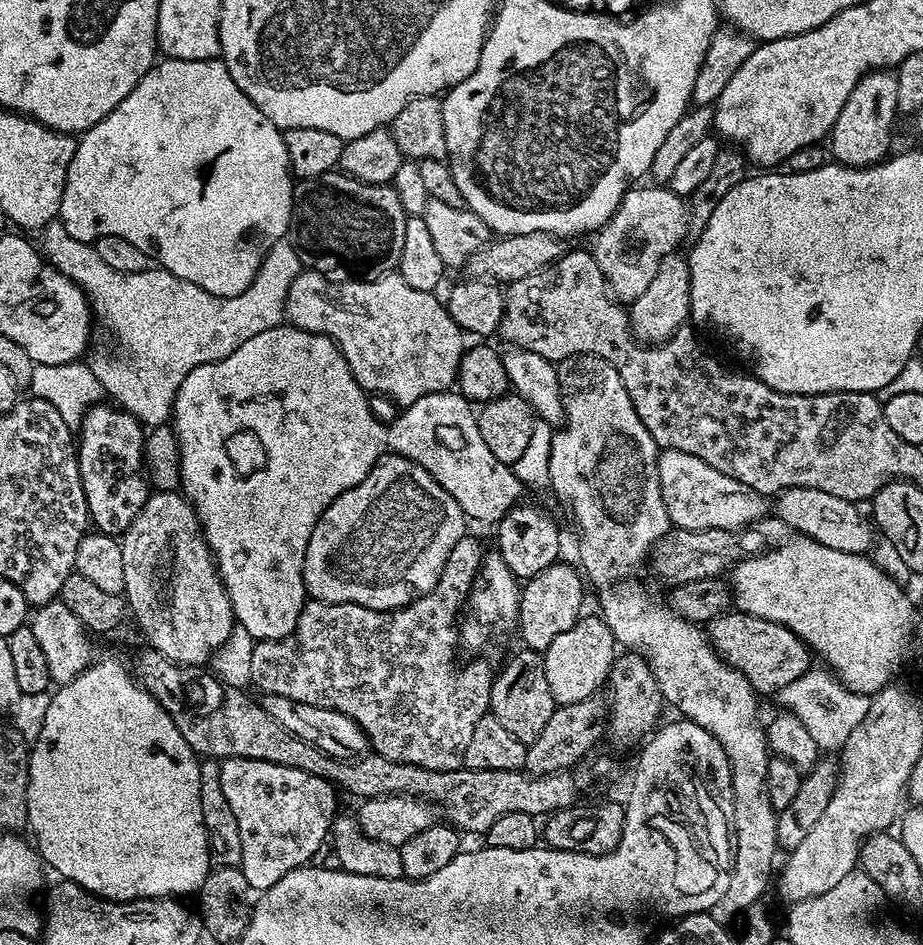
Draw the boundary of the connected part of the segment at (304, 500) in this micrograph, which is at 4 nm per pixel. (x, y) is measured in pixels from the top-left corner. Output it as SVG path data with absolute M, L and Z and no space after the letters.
M281 322L276 328L262 330L262 334L254 334L254 338L246 338L234 354L230 354L225 360L215 360L209 364L200 364L178 386L176 399L172 402L172 419L170 427L176 433L178 450L180 451L180 488L183 495L188 497L192 507L196 509L196 516L200 520L200 527L204 533L204 542L212 552L212 559L216 561L216 568L220 571L220 577L224 583L224 589L228 591L228 597L232 603L232 614L235 623L239 627L245 628L256 642L265 640L283 640L289 636L296 628L298 618L302 614L306 603L306 593L304 591L304 575L302 566L306 558L306 546L310 542L310 534L318 522L320 515L327 510L330 502L338 498L346 490L358 486L366 474L375 464L379 464L385 456L395 454L404 456L407 460L418 462L432 475L434 482L462 506L465 517L469 521L481 520L489 526L495 525L504 517L511 508L521 503L523 492L526 492L525 485L521 484L520 479L512 472L511 467L498 458L486 446L482 438L482 430L478 430L476 421L477 413L473 405L460 395L459 391L449 390L447 392L435 392L426 394L418 398L418 402L407 405L403 409L401 416L393 418L389 424L383 424L378 417L372 413L372 408L368 405L370 400L369 393L360 387L360 383L354 378L346 358L340 352L340 348L328 336L323 336L317 332L307 332L301 328L293 328L287 322Z

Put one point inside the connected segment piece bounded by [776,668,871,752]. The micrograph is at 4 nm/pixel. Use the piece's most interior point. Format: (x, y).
(828, 710)

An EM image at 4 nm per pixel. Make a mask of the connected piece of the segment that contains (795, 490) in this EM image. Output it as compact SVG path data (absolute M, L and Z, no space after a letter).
M810 486L787 488L774 500L775 516L786 522L793 533L809 536L822 546L830 546L830 550L842 550L848 554L863 556L873 551L874 528L866 516L864 521L863 514L856 508L859 507L851 500L834 498L834 494L826 494L826 490L814 490Z

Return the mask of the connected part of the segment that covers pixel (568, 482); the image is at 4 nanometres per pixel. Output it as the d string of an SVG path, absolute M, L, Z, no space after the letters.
M587 354L574 356L570 360L562 360L556 364L556 377L560 383L561 393L564 395L564 421L562 427L552 438L552 445L550 446L550 474L548 475L548 480L550 481L550 485L552 484L553 490L556 491L562 499L568 500L568 508L572 511L573 518L576 519L576 528L580 531L581 565L579 564L579 567L582 569L583 575L591 587L593 584L594 587L601 588L601 610L599 609L599 611L602 613L602 618L608 623L608 629L614 634L617 645L639 653L639 655L643 656L644 660L647 661L650 670L654 674L654 678L658 682L659 690L664 696L665 703L670 706L672 704L679 710L679 712L677 712L679 715L682 715L685 719L694 721L694 723L702 726L707 732L711 733L712 736L718 738L719 744L723 747L724 753L727 754L727 760L731 764L732 806L730 809L730 826L733 830L732 874L730 876L730 885L726 888L726 893L723 894L718 902L713 904L708 911L709 915L715 917L720 923L728 924L730 923L729 921L742 910L748 907L748 909L751 909L754 906L752 904L765 892L770 880L774 856L776 852L778 853L778 812L770 802L769 794L765 786L766 774L768 773L771 757L765 729L761 724L760 726L758 724L758 700L760 700L760 698L753 690L753 687L750 686L748 679L745 678L737 668L732 668L728 665L728 663L716 653L715 648L712 647L712 641L708 638L707 631L705 631L701 625L691 624L689 620L685 620L683 616L677 616L671 607L664 605L663 608L658 601L651 600L636 584L624 584L621 588L612 588L619 582L620 576L627 574L628 568L634 567L639 560L647 561L649 559L652 548L670 529L670 521L666 514L666 502L662 502L662 486L658 486L658 462L656 461L658 449L654 438L650 434L650 430L646 430L646 426L642 426L642 418L638 418L638 410L634 406L634 402L630 398L626 386L622 386L622 378L618 374L618 370L614 370L614 366L610 362L606 362L600 356L590 356Z

